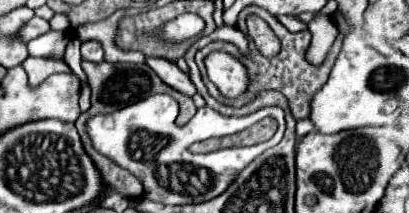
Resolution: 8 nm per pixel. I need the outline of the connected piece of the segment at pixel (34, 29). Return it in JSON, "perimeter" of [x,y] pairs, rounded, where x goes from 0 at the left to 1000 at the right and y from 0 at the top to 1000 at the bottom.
{"perimeter":[[[78,80],[78,89],[44,146],[44,174],[54,183],[54,202],[68,202],[73,183],[112,155],[117,136],[122,136],[117,99],[108,99],[108,89],[98,89],[98,80]]]}

